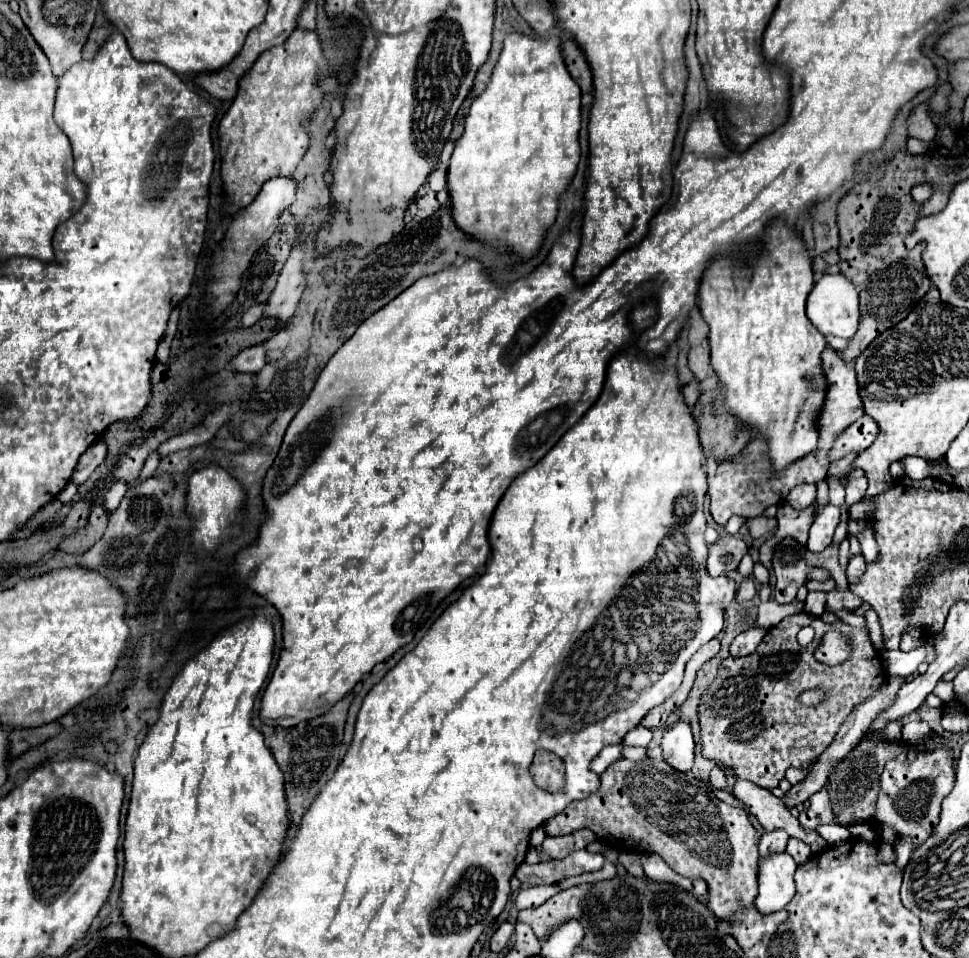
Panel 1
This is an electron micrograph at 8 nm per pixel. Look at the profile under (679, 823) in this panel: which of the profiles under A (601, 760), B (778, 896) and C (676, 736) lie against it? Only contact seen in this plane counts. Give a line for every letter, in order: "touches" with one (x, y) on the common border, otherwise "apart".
A: touches (609, 765)
B: touches (756, 881)
C: touches (673, 767)

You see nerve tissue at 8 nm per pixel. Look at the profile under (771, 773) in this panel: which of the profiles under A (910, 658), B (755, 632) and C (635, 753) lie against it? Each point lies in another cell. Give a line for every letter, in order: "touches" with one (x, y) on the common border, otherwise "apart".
A: touches (883, 664)
B: touches (754, 650)
C: apart

